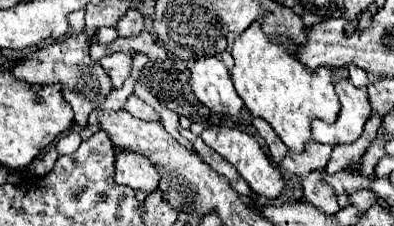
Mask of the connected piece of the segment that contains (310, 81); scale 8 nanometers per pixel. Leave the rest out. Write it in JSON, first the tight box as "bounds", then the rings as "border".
{"bounds":[230,16,340,152],"border":[[[260,16],[234,40],[232,56],[236,64],[230,70],[232,82],[246,108],[254,116],[264,118],[292,152],[300,152],[310,140],[310,120],[322,118],[324,122],[334,122],[340,102],[334,92],[330,70],[324,66],[316,72],[306,70],[306,66],[294,56],[300,44],[286,36],[266,34],[262,22],[264,18]]]}

